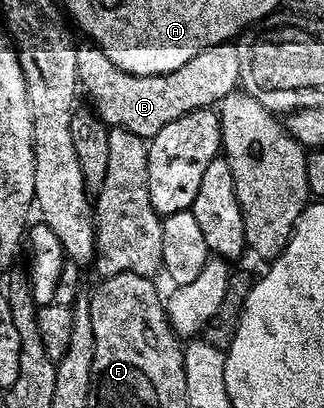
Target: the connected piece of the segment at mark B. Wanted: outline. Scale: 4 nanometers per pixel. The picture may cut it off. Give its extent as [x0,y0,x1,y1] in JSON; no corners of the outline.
[77,42,239,140]

